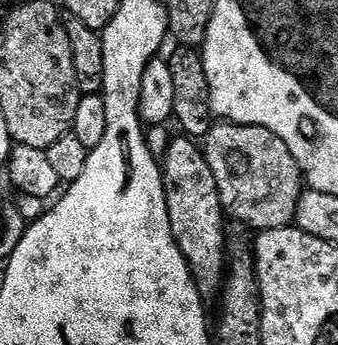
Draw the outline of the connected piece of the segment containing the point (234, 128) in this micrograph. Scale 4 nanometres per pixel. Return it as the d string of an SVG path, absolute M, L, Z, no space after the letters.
M216 122L208 135L203 137L202 147L206 162L210 162L214 182L218 182L218 194L222 198L224 211L231 219L233 216L238 223L245 224L248 228L256 228L260 232L287 228L295 221L298 198L305 191L306 181L294 154L290 154L290 146L286 146L286 142L278 138L278 134L270 134L270 130L253 124Z

